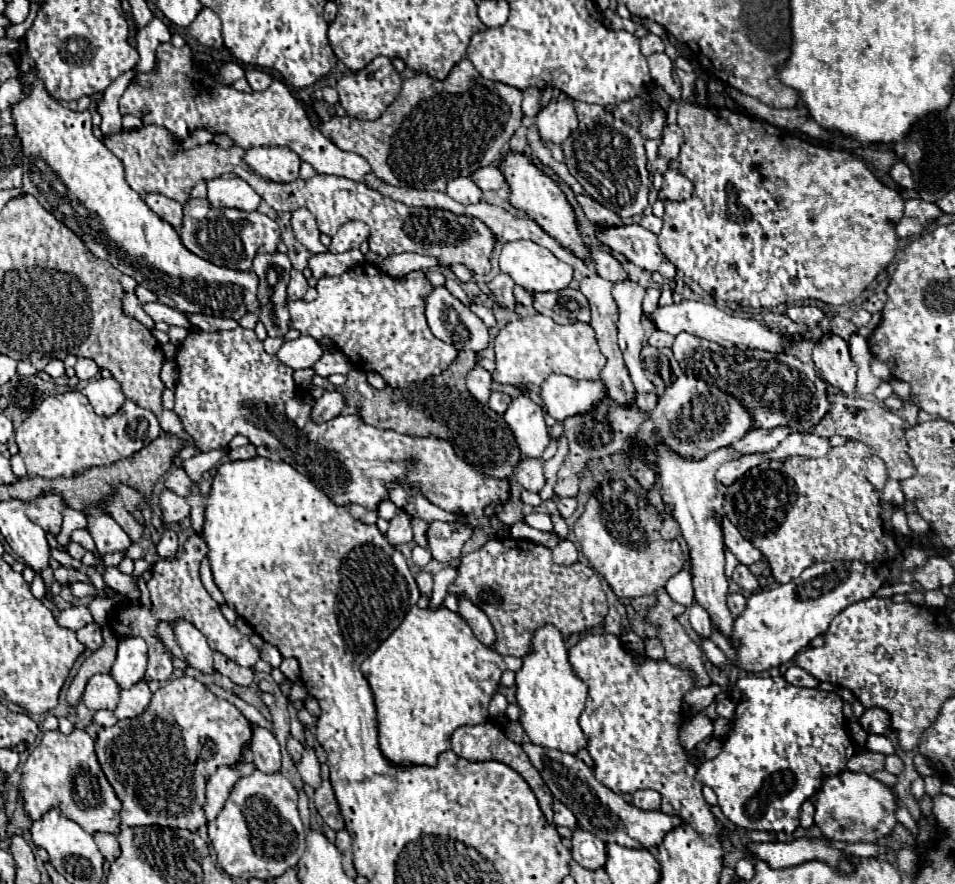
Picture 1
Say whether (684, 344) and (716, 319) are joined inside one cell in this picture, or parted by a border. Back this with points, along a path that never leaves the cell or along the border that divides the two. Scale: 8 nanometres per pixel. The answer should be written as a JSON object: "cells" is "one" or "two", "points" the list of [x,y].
{"cells":"two","points":[[675,337],[680,332],[688,332],[688,334],[712,341],[727,349],[762,350]]}

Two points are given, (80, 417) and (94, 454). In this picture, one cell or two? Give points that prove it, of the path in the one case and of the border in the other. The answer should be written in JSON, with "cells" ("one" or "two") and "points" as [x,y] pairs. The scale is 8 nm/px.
{"cells":"one","points":[[87,435]]}

